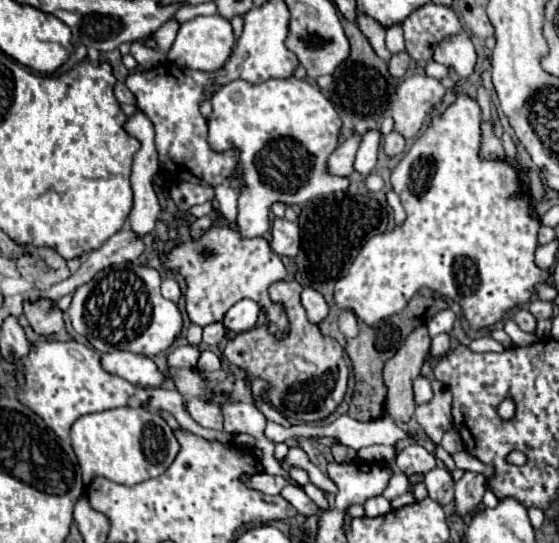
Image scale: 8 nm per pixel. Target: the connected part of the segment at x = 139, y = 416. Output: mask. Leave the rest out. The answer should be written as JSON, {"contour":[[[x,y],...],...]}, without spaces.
{"contour":[[[118,407],[82,415],[72,425],[70,437],[78,465],[82,469],[84,485],[88,485],[94,477],[106,477],[114,483],[132,487],[162,475],[180,451],[180,445],[168,423],[144,407]]]}

